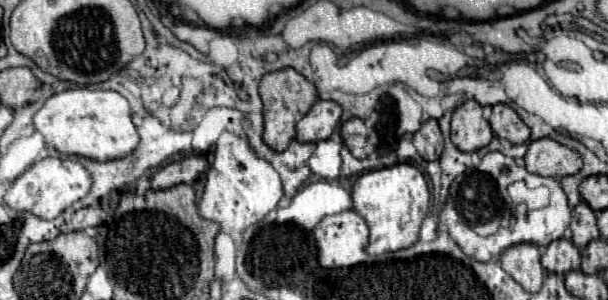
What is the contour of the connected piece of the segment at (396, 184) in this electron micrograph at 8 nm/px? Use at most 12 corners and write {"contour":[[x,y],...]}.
{"contour":[[415,165],[363,173],[369,255],[417,243],[429,187]]}

